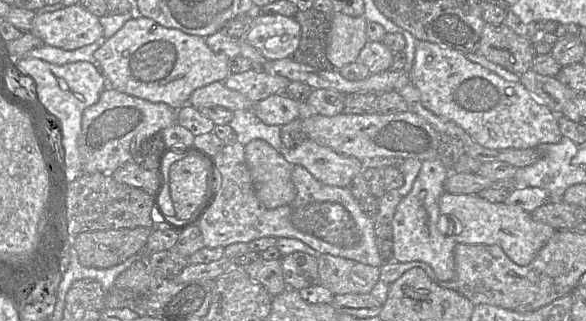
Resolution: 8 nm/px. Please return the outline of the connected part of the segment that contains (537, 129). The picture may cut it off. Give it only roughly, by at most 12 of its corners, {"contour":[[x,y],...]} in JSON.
{"contour":[[418,41],[410,82],[489,149],[558,143],[558,116],[452,48]]}

